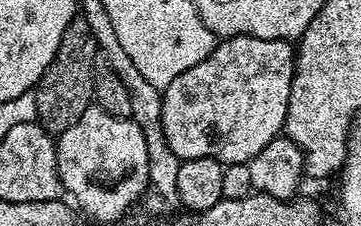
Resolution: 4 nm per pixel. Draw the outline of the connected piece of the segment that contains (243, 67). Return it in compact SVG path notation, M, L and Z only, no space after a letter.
M257 37L223 38L216 44L214 51L210 51L210 55L206 59L202 59L194 67L190 67L190 71L182 71L182 75L178 75L178 79L174 79L174 83L170 83L170 87L162 90L164 95L162 127L166 135L166 143L170 143L170 151L174 151L174 155L178 155L181 161L206 159L207 157L212 157L216 161L223 161L225 165L242 165L252 161L254 155L258 155L258 151L262 151L262 147L266 147L266 143L270 143L275 137L281 136L286 119L286 107L290 103L290 87L295 70L296 49L287 41L258 39Z

